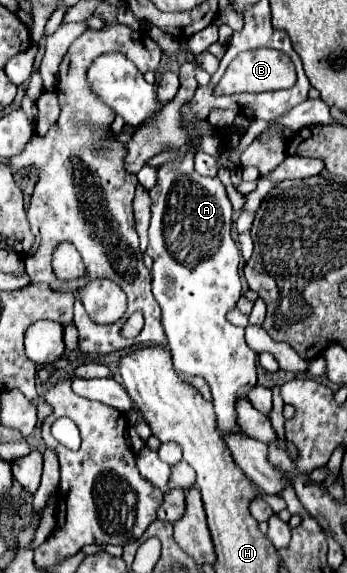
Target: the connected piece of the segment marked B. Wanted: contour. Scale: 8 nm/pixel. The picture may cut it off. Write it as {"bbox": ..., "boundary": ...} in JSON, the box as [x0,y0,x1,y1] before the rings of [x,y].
{"bbox":[216,48,296,94],"boundary":[[[258,48],[250,52],[242,52],[236,56],[226,68],[220,84],[216,86],[216,94],[233,94],[240,92],[263,92],[291,88],[296,82],[296,71],[290,56],[280,50]]]}

